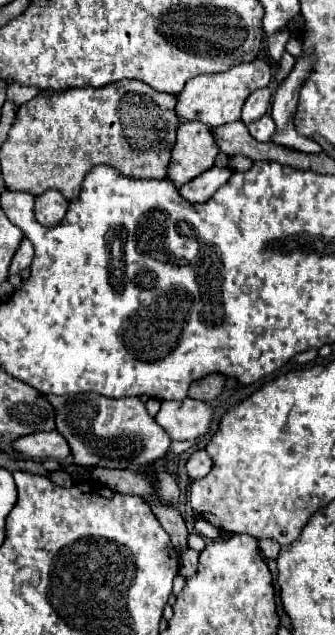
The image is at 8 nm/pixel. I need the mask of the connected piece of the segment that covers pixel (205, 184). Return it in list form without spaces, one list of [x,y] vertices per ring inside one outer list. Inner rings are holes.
[[[213,166],[209,168],[207,172],[203,172],[201,176],[193,178],[191,182],[183,184],[179,188],[179,194],[191,202],[191,204],[197,204],[197,202],[207,202],[225,182],[227,182],[232,174],[230,168],[223,168],[219,166]]]

